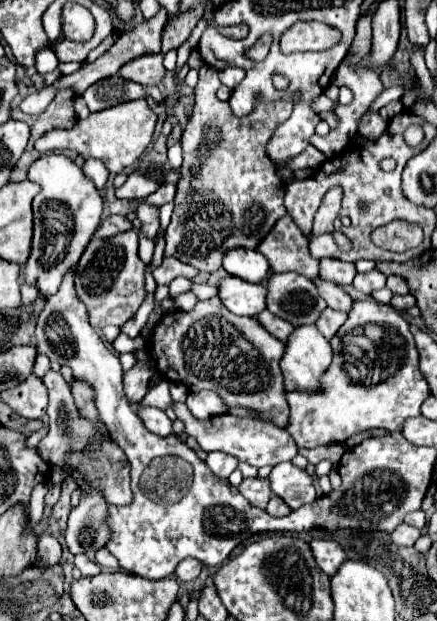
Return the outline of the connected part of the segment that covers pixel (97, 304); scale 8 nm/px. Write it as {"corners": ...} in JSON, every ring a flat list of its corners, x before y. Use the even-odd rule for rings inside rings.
{"corners":[[137,232,117,234,107,240,91,238,85,248,77,272,75,272,75,290,79,300,87,306,89,322,93,328,103,328,107,324,123,326,123,322,131,320,145,300,145,280,143,280,145,264,137,256]]}

